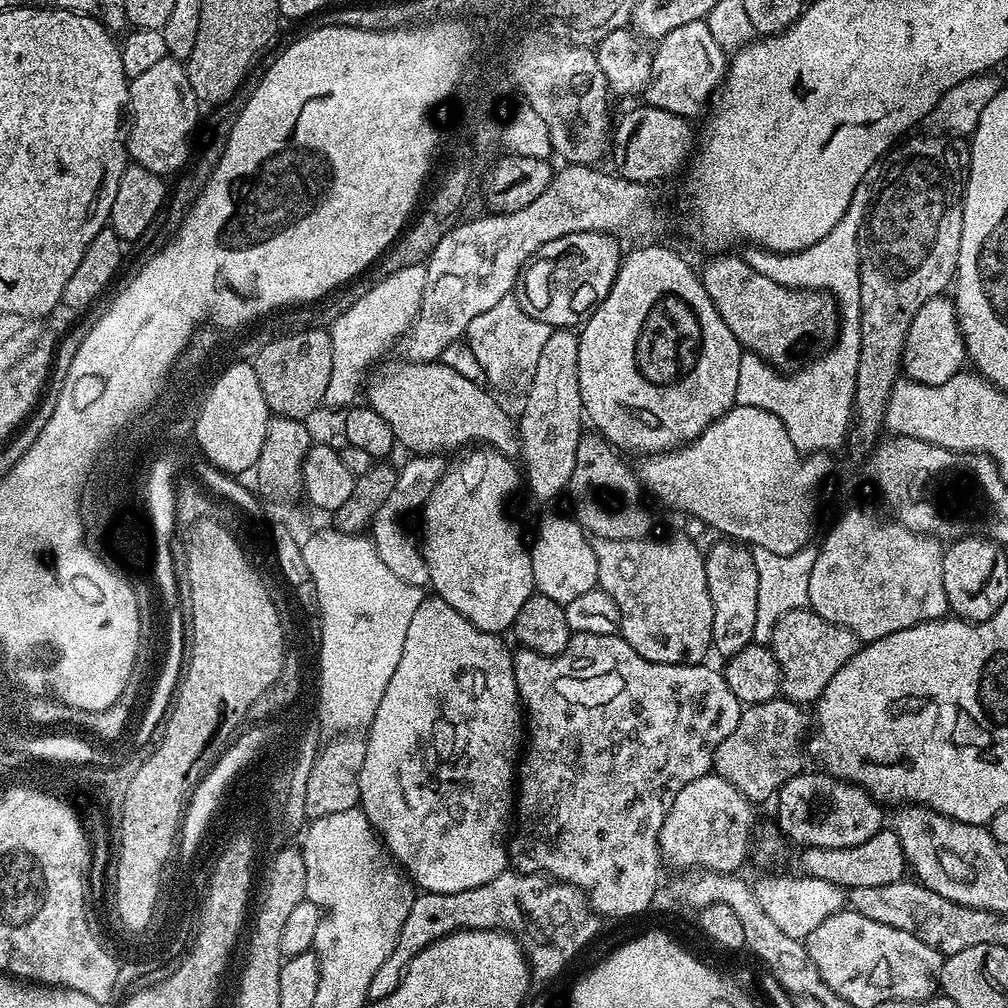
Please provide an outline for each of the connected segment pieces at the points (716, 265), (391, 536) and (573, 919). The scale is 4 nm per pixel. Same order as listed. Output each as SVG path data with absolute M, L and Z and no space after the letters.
M720 254L717 260L712 260L702 268L702 279L706 286L706 294L710 294L710 302L722 314L722 322L730 326L734 338L738 338L741 349L750 351L759 356L761 360L768 361L773 366L779 366L784 356L791 354L795 348L803 344L824 344L828 346L836 339L840 331L840 312L836 308L836 302L827 292L819 292L817 288L787 288L778 286L778 282L770 282L763 274L758 274L739 255Z
M413 455L412 460L408 460L396 473L394 490L390 490L386 502L378 506L378 514L374 514L370 529L370 539L378 558L382 558L382 563L392 571L402 582L410 586L424 590L430 584L430 566L424 560L424 550L421 541L412 533L412 528L408 525L408 519L412 515L419 513L423 509L425 502L430 498L434 486L438 486L440 477L446 471L446 464L439 455L421 456Z
M506 870L498 874L498 878L490 878L482 886L474 886L474 890L458 890L458 894L438 894L437 892L421 891L416 901L410 906L410 914L406 914L406 922L402 922L402 930L398 934L398 942L394 942L394 950L390 950L390 958L378 966L374 978L370 978L369 1001L386 998L386 994L394 994L400 985L400 977L404 969L426 946L435 940L449 936L452 932L470 930L490 930L506 932L513 936L522 946L527 946L526 955L530 971L537 981L552 980L564 972L564 967L591 942L602 923L601 917L588 903L588 897L578 891L572 884L563 884L543 874L535 872L518 872Z

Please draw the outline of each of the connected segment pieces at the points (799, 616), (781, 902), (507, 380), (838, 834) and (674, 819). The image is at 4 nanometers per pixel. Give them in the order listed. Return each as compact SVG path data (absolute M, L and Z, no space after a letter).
M807 607L794 609L790 613L778 618L777 624L773 628L770 647L774 658L780 667L780 691L779 695L785 700L794 702L801 706L815 705L819 700L822 690L830 686L830 678L850 662L850 658L862 646L861 641L856 639L856 635L834 622L826 622L817 612L809 610Z
M795 875L764 876L760 881L755 881L754 891L758 906L766 910L768 917L778 925L778 930L790 934L790 938L795 940L804 940L814 930L814 926L822 926L826 918L845 907L846 896L837 884L822 882L813 876Z
M515 295L507 296L502 298L502 302L490 306L490 310L478 314L478 318L470 322L466 333L466 343L485 371L487 383L498 393L502 410L506 410L506 414L513 418L522 414L534 370L538 370L542 346L546 346L546 338L550 338L554 331L546 322L538 322L538 318L531 316L527 307L516 299Z
M805 770L799 776L790 778L776 793L775 823L789 841L792 840L804 848L849 848L866 842L866 838L874 838L885 827L886 812L877 801L873 800L863 788L850 784L847 780L839 780L837 776L830 776L823 770Z
M709 774L698 778L694 782L690 782L690 786L685 786L678 794L678 798L674 798L674 806L666 814L666 822L662 822L662 830L660 831L660 855L663 863L668 864L672 868L680 868L676 870L703 870L705 872L726 872L729 874L739 873L740 867L744 864L744 859L747 861L750 856L750 845L754 839L754 824L752 828L752 808L753 801L745 798L740 791L734 786L730 786L730 782L726 782L721 776Z

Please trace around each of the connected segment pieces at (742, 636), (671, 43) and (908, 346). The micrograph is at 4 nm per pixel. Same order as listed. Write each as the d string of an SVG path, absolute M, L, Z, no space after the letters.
M724 538L712 549L707 549L704 557L706 566L706 586L710 590L710 602L714 606L714 626L712 627L712 648L727 658L738 654L754 641L754 628L758 607L758 570L755 569L753 553L743 543Z
M704 20L686 22L678 30L670 30L655 45L652 52L650 82L644 88L642 100L647 107L693 118L717 95L728 70L729 57L714 42Z
M947 295L935 296L914 314L904 343L902 372L905 377L926 386L942 386L962 371L966 364L964 335L956 320L955 303Z

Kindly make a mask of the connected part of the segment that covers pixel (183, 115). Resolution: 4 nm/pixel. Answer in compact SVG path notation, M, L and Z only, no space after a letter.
M171 56L162 58L162 62L158 62L151 70L131 77L128 99L130 116L132 112L132 133L129 136L127 133L126 136L127 155L151 172L167 174L175 168L183 169L190 160L188 143L196 128L196 108L198 109L187 67Z

